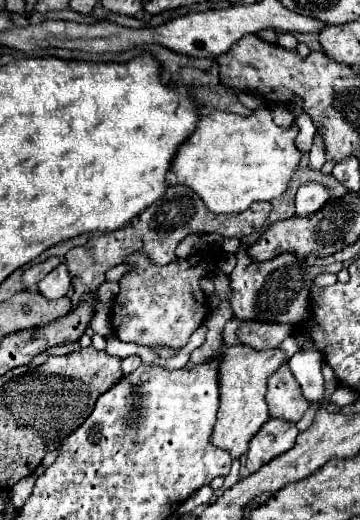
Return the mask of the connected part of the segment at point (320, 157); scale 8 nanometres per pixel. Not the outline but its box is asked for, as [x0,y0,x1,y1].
[310,128,326,170]

